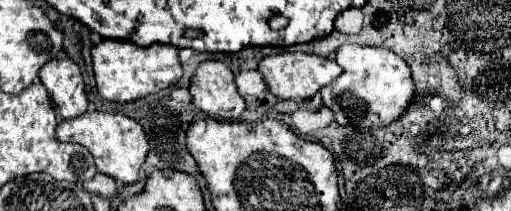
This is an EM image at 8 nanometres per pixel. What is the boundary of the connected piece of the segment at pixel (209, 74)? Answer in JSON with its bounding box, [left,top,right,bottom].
[189,60,245,120]

